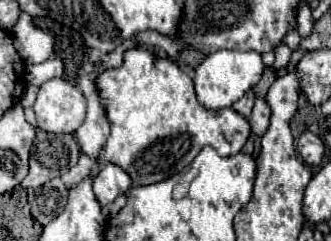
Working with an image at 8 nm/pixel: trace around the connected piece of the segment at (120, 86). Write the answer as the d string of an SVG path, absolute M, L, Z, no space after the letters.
M146 48L128 50L124 54L124 64L120 68L102 72L98 76L96 86L98 86L104 108L108 110L108 120L110 120L110 130L112 130L104 146L104 156L108 162L126 170L136 186L148 186L148 184L166 180L174 176L176 172L182 172L206 144L216 148L222 156L236 154L242 150L244 142L248 140L252 132L248 120L240 116L238 112L234 112L232 108L206 110L196 98L192 78L178 64L174 64L168 56L164 54L156 56Z

